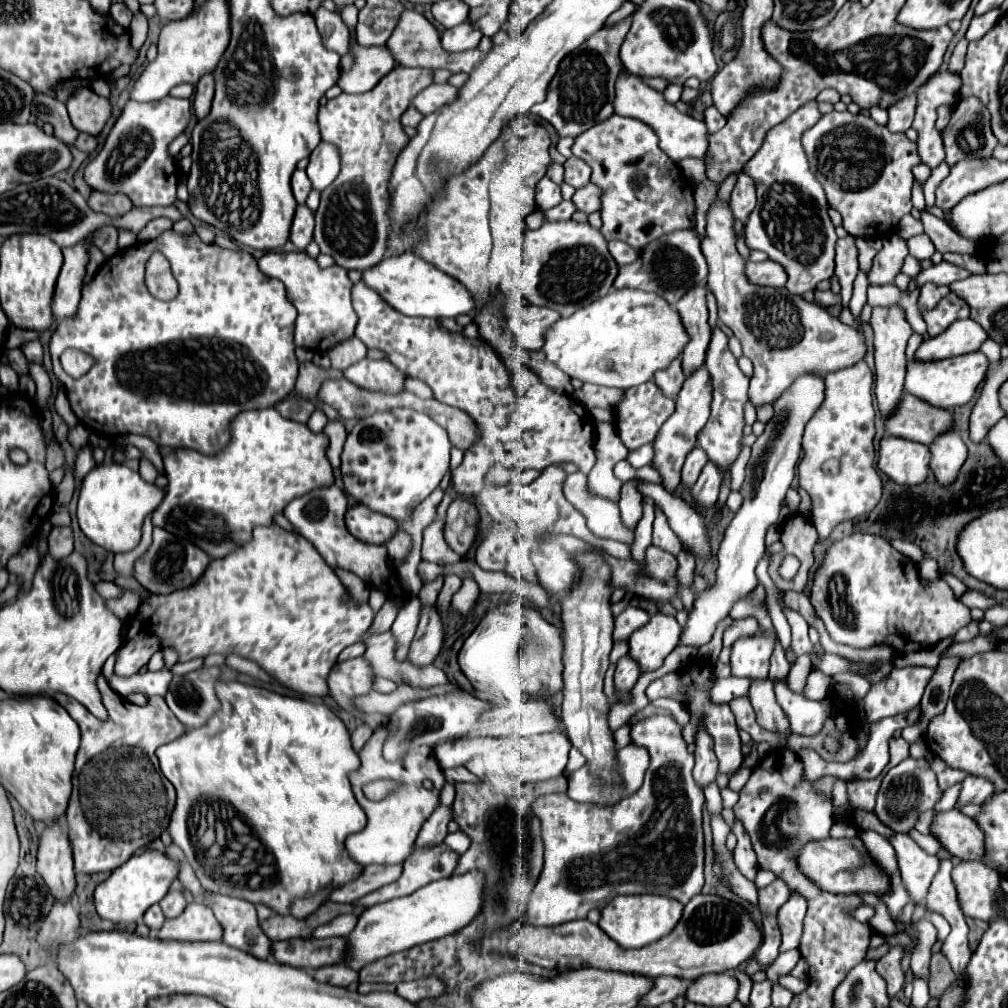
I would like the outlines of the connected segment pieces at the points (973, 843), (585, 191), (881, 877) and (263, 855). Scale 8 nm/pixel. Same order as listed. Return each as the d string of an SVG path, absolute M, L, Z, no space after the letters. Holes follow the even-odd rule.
M958 810L936 812L930 824L930 836L934 836L946 852L960 860L980 860L984 852L984 832L972 818Z
M588 182L584 188L576 190L572 202L576 204L578 210L590 214L590 212L596 212L600 208L600 188L596 188L596 184Z
M814 840L812 844L806 844L800 848L800 856L796 856L796 862L800 864L800 872L804 872L818 888L824 888L832 894L856 894L856 892L888 892L888 876L876 866L876 862L866 856L866 848L860 846L860 840Z
M224 680L216 684L216 692L222 700L222 708L206 726L188 730L178 740L156 750L160 770L178 794L168 831L163 831L160 838L165 846L174 842L182 848L204 888L242 898L252 904L266 904L282 916L290 914L294 918L308 918L316 912L316 908L320 908L320 904L326 902L328 892L332 892L336 884L348 884L352 876L360 876L362 872L360 864L354 864L354 860L344 856L346 836L360 832L366 826L366 814L356 802L348 782L348 774L360 766L350 742L350 732L346 724L324 704L310 704L300 698L280 696L264 688ZM200 800L224 800L234 806L242 822L250 826L252 836L260 842L256 848L250 846L250 866L246 866L244 874L238 876L238 884L234 882L234 876L220 880L224 876L210 876L202 864L198 864L196 850L190 842L188 816Z

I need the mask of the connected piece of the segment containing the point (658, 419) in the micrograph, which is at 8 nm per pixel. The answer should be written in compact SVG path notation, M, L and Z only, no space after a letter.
M646 382L636 388L626 390L624 400L616 408L616 428L618 428L618 434L624 442L624 446L632 452L632 450L652 442L656 438L656 432L672 416L672 412L674 412L674 400L666 398L654 382Z

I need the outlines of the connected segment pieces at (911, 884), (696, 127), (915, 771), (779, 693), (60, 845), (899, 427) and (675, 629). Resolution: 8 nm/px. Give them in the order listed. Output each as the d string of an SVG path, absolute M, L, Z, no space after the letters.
M894 834L890 838L890 844L896 850L896 856L900 860L900 872L904 886L910 888L910 902L904 909L901 922L897 923L897 929L904 928L913 914L914 907L917 904L925 904L929 886L938 872L940 858L926 854L910 836L900 836Z
M630 72L620 74L620 78L616 80L614 110L620 116L632 116L632 118L648 124L660 140L660 150L664 154L668 154L670 160L678 162L678 160L684 160L684 158L700 158L700 160L706 162L706 158L708 158L708 130L706 130L706 124L688 116L688 114L678 112L674 104L668 104L660 92L646 86L638 76L632 76Z
M906 758L898 766L890 768L888 774L882 780L880 792L878 792L878 804L876 804L876 816L894 832L906 834L910 828L914 828L918 814L932 810L936 802L940 800L940 788L936 782L936 774L930 770L930 764L926 760L914 760Z
M774 680L774 692L778 704L790 718L790 732L812 736L820 732L824 720L830 716L830 706L824 702L806 700L788 688L788 680Z
M56 822L48 824L40 836L38 848L38 874L46 882L56 902L68 902L74 896L74 862L68 834Z
M904 394L896 412L886 420L886 434L930 444L938 434L952 428L952 412L932 408L912 394Z
M654 614L648 624L630 636L630 656L638 662L642 672L658 670L664 658L676 648L682 628L674 616Z

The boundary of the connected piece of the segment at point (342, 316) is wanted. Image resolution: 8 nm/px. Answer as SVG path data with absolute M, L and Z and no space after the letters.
M266 252L258 260L258 266L266 276L278 278L286 286L286 296L298 310L294 334L296 346L314 352L326 352L336 344L340 344L342 340L354 336L358 316L350 300L352 282L346 276L344 268L336 264L330 268L320 268L318 262L310 258L306 252Z

